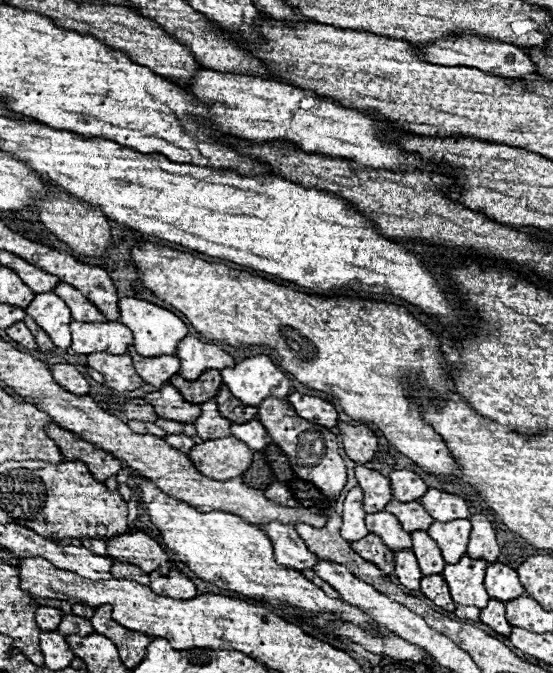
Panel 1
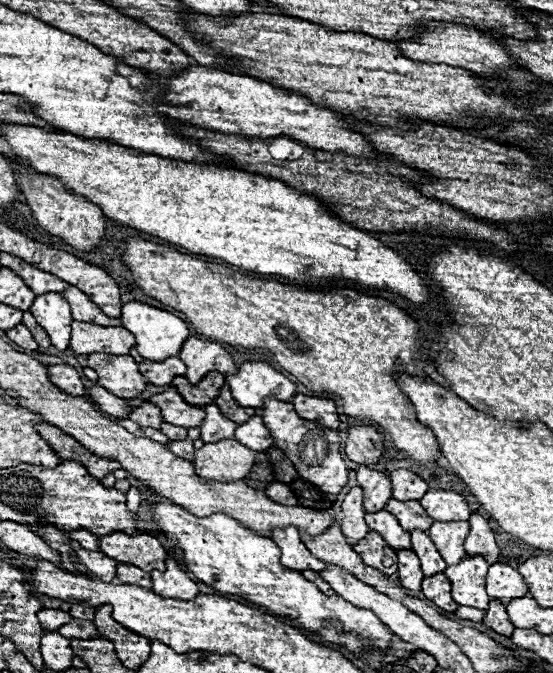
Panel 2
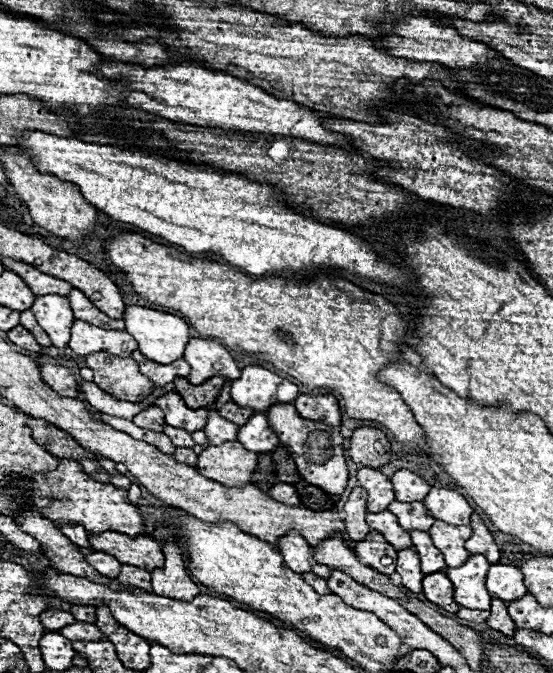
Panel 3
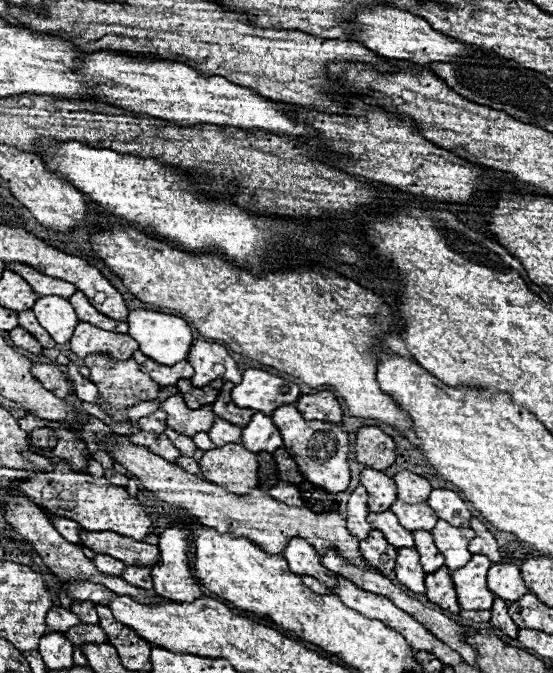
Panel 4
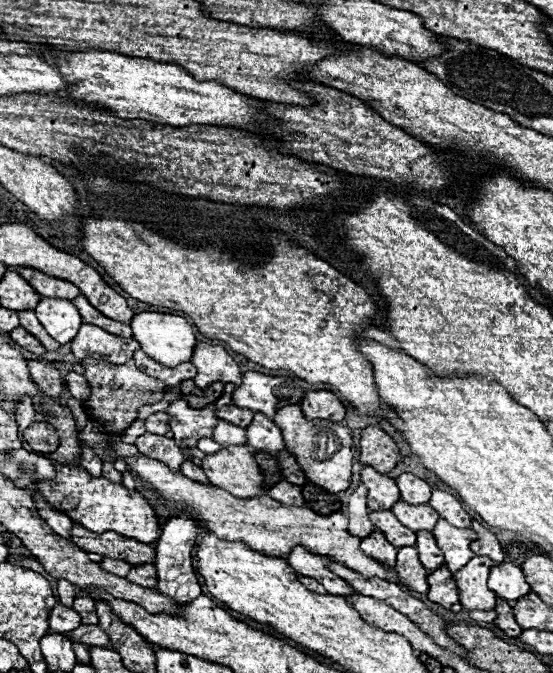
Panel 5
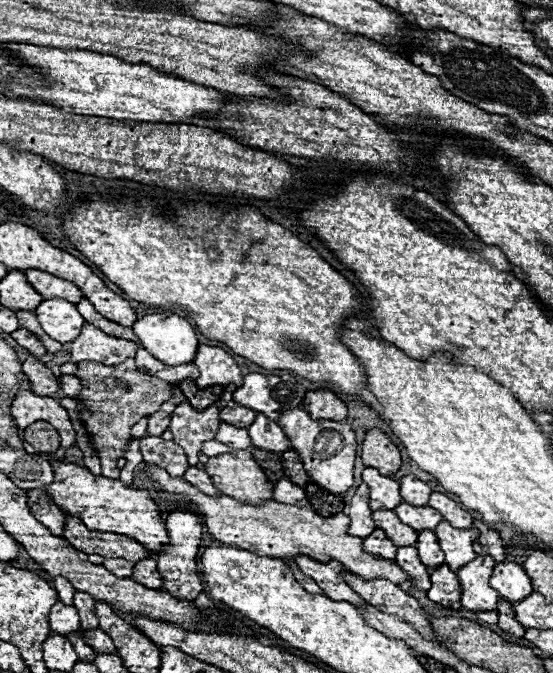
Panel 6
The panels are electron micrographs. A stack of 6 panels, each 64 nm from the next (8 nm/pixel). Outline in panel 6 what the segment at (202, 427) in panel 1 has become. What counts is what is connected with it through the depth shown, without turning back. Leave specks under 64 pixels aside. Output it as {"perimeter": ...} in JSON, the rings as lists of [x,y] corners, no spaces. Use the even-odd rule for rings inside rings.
{"perimeter":[[[226,422],[220,424],[220,428],[216,432],[216,440],[230,446],[230,448],[236,448],[236,450],[246,450],[252,446],[252,440],[250,440],[246,428],[236,428]]]}

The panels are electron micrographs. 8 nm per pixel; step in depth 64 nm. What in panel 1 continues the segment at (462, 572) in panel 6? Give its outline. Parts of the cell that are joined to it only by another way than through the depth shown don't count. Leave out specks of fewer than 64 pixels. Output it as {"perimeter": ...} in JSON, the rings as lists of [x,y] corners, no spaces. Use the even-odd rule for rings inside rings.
{"perimeter":[[[462,556],[456,564],[446,564],[442,576],[450,586],[452,600],[456,604],[476,604],[478,608],[486,608],[490,596],[484,590],[484,574],[488,562],[474,560],[470,556]]]}

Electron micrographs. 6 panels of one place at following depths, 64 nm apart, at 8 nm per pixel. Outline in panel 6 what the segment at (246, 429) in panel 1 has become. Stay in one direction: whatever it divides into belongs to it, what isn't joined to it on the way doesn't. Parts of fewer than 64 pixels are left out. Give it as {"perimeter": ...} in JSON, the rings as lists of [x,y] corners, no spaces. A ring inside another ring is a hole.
{"perimeter":[[[256,416],[254,424],[248,428],[252,444],[260,450],[272,450],[272,452],[286,452],[290,448],[290,442],[284,434],[284,430],[266,416]]]}

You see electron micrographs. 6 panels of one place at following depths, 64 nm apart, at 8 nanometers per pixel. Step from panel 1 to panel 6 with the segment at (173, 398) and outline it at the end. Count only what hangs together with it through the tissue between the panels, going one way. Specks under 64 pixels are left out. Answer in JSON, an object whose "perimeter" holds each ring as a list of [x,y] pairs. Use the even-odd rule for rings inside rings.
{"perimeter":[[[188,402],[176,406],[172,412],[170,432],[174,434],[174,444],[186,450],[188,462],[198,464],[198,454],[206,440],[214,440],[216,428],[220,424],[218,408],[210,406],[206,410],[194,410]]]}

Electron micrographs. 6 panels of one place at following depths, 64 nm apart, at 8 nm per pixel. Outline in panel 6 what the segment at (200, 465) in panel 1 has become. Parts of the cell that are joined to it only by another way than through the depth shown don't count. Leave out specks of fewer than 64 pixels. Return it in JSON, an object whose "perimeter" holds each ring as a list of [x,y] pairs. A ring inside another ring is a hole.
{"perimeter":[[[246,450],[214,456],[208,460],[204,470],[210,474],[214,486],[220,492],[240,502],[262,504],[274,498],[272,496],[274,484],[268,482],[262,468]]]}

